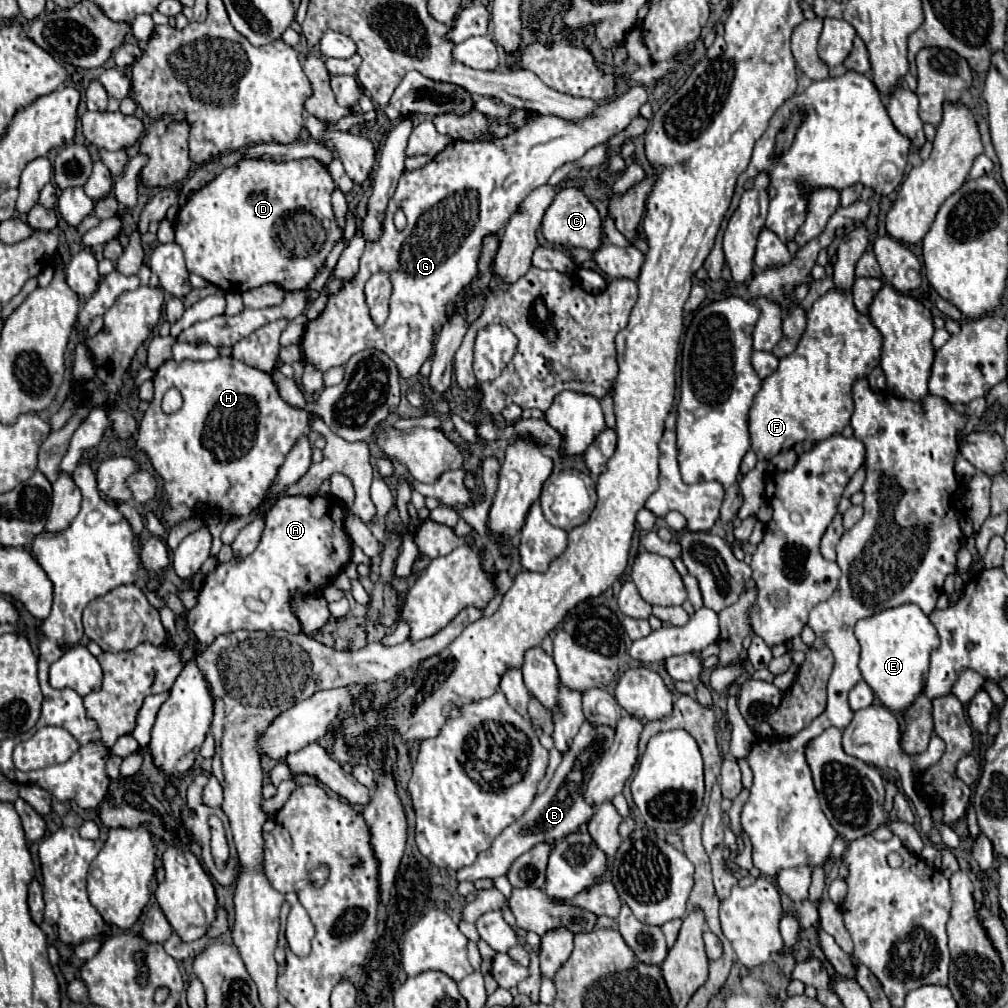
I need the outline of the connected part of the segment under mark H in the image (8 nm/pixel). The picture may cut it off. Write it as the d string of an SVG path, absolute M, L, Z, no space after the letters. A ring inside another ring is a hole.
M231 356L217 358L211 362L183 362L183 366L167 360L155 374L155 396L151 408L145 412L139 432L137 448L149 458L151 466L159 472L167 492L167 506L163 510L165 528L189 520L193 516L249 516L259 506L271 486L279 466L295 442L311 432L309 416L305 410L291 408L277 392L271 376L245 366ZM169 388L177 388L183 396L183 408L171 416L161 412L161 398Z

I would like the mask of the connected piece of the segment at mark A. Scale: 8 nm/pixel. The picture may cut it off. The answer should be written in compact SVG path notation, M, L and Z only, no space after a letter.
M285 496L279 498L277 504L267 512L265 516L265 528L259 540L259 546L253 554L243 558L241 562L231 560L227 564L219 564L213 574L207 576L203 590L199 594L199 604L191 610L191 630L197 638L195 650L199 646L207 646L207 642L213 642L215 636L231 632L231 630L287 630L297 634L301 630L299 620L295 614L291 614L291 608L287 606L287 598L295 592L309 592L319 594L321 586L327 580L333 580L335 574L343 572L351 558L351 538L347 536L343 524L343 506L335 502L335 498L327 496Z

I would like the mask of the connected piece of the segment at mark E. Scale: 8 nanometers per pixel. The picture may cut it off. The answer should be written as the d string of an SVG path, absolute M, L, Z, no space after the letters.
M903 604L855 624L855 636L861 644L859 670L875 696L891 712L905 710L923 692L925 672L929 670L929 654L939 646L939 634L929 618L915 604Z

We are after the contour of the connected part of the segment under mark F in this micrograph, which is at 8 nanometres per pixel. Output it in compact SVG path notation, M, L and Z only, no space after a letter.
M829 290L807 314L807 328L797 348L779 360L775 374L763 380L749 412L751 448L757 458L773 458L795 442L821 442L849 424L853 414L853 382L867 378L879 366L883 336L871 320L859 314L849 292Z

